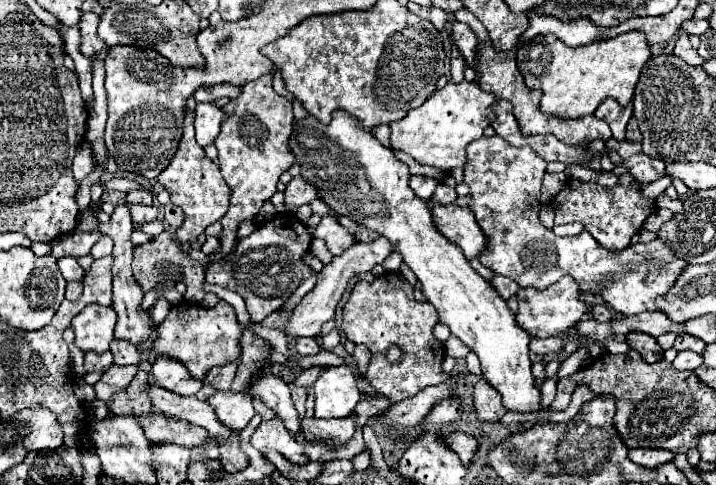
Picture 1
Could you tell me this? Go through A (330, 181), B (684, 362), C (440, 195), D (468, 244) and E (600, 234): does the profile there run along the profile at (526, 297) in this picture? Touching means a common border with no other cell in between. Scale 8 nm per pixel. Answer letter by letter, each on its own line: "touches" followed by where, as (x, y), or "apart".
A: touches (521, 327)
B: apart
C: apart
D: apart
E: apart

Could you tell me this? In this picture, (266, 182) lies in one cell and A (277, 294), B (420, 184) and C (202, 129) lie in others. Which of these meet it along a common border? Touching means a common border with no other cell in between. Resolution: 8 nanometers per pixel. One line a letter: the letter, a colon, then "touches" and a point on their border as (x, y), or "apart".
A: touches (230, 252)
B: apart
C: touches (221, 123)

